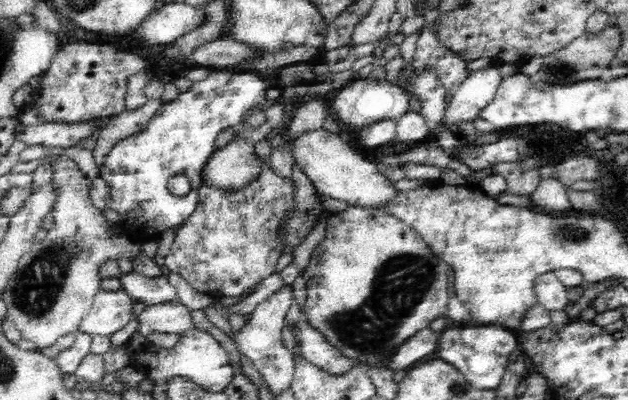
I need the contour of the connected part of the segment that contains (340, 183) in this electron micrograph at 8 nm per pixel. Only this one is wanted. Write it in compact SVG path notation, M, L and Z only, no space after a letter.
M319 129L299 134L291 143L295 167L305 173L323 197L347 201L348 205L379 209L396 193L393 181L377 168L378 162L371 160L368 153L350 146L343 135Z

